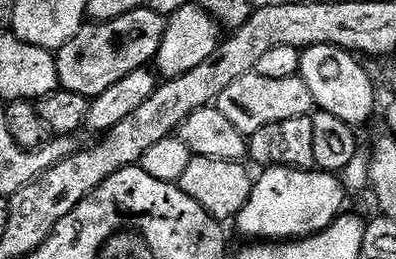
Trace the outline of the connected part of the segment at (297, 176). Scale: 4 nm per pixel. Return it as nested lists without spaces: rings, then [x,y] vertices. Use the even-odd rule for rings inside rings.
[[[273,166],[262,171],[263,174],[254,179],[251,195],[241,208],[237,225],[247,240],[294,240],[296,238],[307,238],[322,230],[327,230],[333,220],[344,213],[343,194],[345,187],[336,175],[326,174],[318,168],[313,170],[294,170],[291,166]]]

